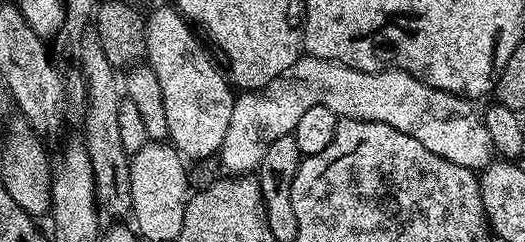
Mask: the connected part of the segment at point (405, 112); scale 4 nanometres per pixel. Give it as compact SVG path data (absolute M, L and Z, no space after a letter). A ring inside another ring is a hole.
M304 53L298 61L294 61L294 65L286 74L274 77L274 81L270 81L270 85L266 85L261 91L246 91L235 96L230 125L226 128L226 137L218 152L218 159L224 162L224 167L228 170L225 172L236 177L255 172L262 157L266 157L266 149L270 149L270 145L274 145L278 137L286 137L295 132L298 120L307 111L314 109L314 105L330 109L330 113L340 119L378 121L382 125L390 125L390 129L398 129L398 133L414 137L414 141L426 145L430 153L438 153L438 157L446 157L446 161L454 161L454 165L483 169L494 159L490 133L486 129L481 112L475 111L472 108L475 106L464 96L434 89L405 71L359 71Z

